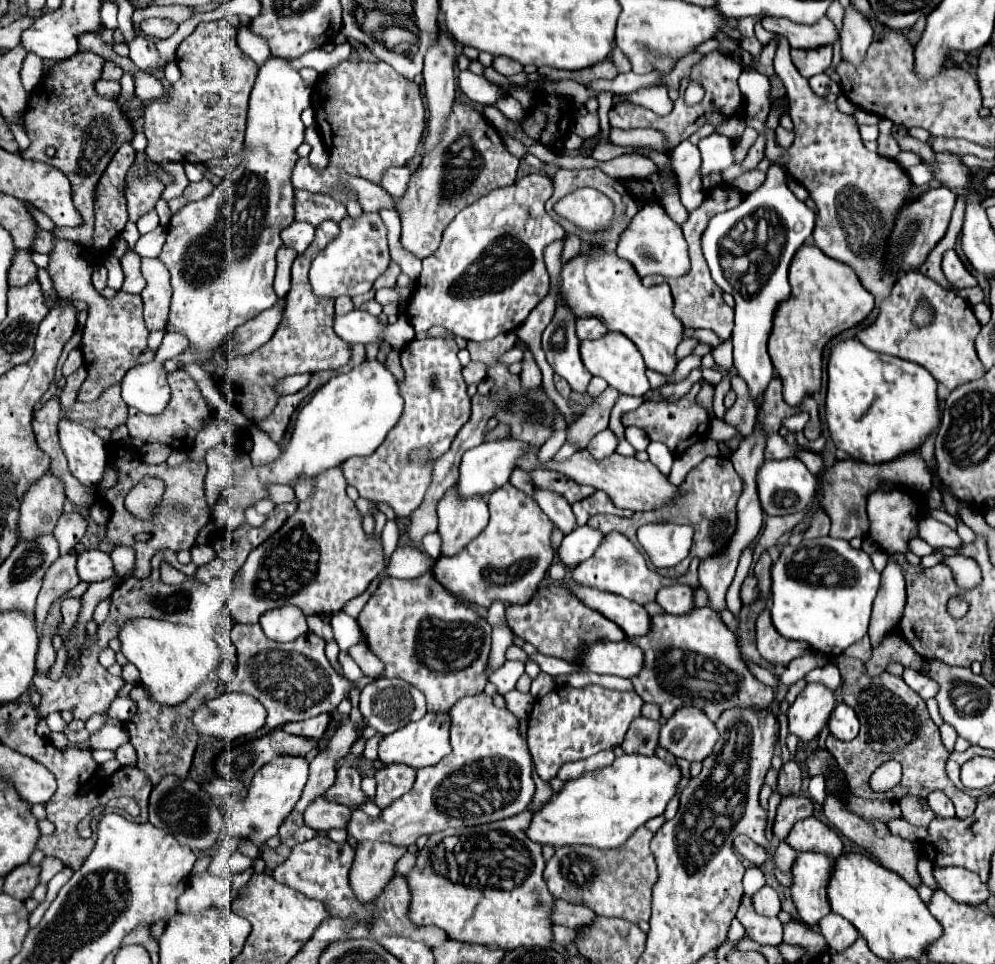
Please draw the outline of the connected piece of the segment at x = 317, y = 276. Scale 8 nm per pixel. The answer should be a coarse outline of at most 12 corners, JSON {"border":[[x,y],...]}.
{"border":[[377,214],[345,218],[309,280],[325,298],[371,290],[389,262]]}

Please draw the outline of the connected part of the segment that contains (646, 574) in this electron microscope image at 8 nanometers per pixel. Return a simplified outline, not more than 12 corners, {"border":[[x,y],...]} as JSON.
{"border":[[609,532],[581,562],[577,584],[653,602],[659,588],[699,588],[697,566],[679,580],[647,568],[625,534]]}

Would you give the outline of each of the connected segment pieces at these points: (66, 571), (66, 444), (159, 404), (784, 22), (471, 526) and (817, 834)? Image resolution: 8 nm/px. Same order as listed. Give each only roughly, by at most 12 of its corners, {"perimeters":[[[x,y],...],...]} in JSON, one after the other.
{"perimeters":[[[77,555],[60,556],[47,570],[36,601],[39,640],[49,606],[73,589]],[[67,418],[59,440],[69,472],[95,488],[109,462],[109,444]],[[163,358],[131,368],[127,406],[159,414],[169,402]],[[763,18],[767,32],[785,36],[791,48],[833,46],[839,30],[829,18],[795,24]],[[453,486],[437,506],[443,556],[489,522],[483,496],[461,502]],[[815,816],[797,822],[785,842],[797,852],[843,854],[839,834]]]}

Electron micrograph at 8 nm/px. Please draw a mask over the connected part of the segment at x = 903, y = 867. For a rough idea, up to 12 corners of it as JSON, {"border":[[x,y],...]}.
{"border":[[827,794],[823,812],[843,836],[913,888],[917,846],[883,822],[853,816]]}

